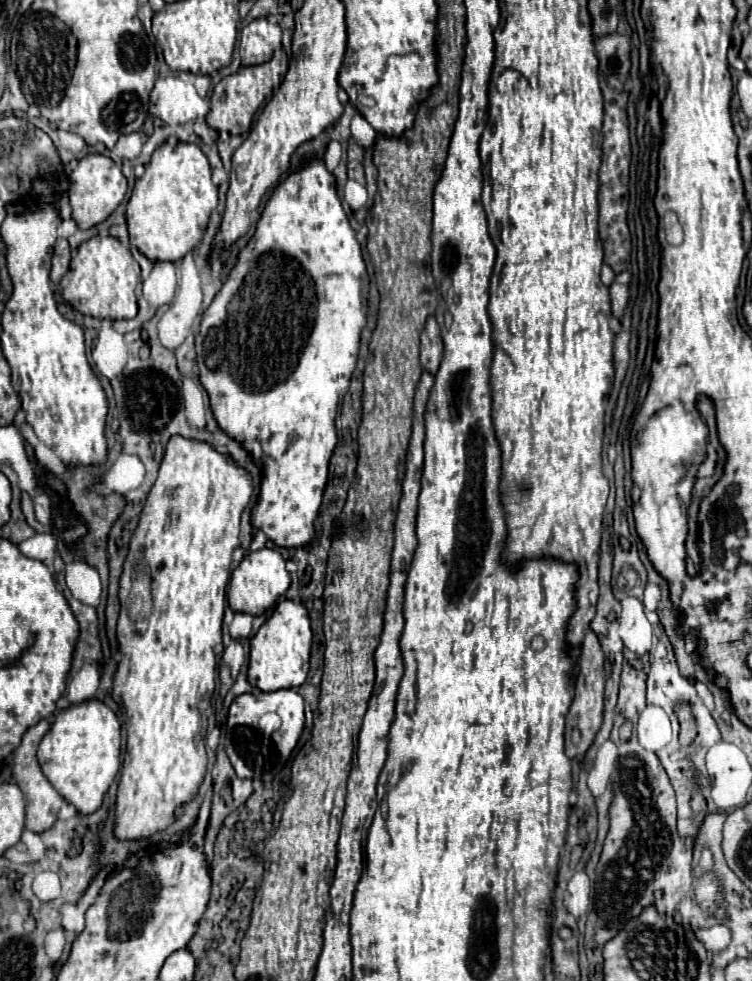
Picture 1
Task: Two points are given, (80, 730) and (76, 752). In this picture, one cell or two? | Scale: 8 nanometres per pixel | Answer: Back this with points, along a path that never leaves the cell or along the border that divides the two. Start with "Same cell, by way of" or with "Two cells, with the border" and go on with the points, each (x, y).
Same cell, by way of (83, 724), (92, 736), (86, 752)

